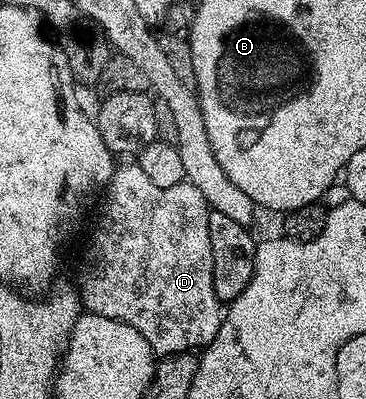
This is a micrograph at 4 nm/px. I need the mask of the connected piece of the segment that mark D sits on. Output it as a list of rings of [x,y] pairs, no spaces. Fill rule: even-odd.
[[[119,164],[115,167],[115,175],[105,187],[106,194],[103,211],[100,212],[99,219],[96,220],[95,227],[87,238],[87,247],[83,250],[83,267],[79,270],[79,287],[77,287],[82,305],[90,313],[116,318],[125,326],[137,328],[137,332],[141,332],[141,336],[149,340],[152,350],[159,356],[199,352],[210,346],[223,326],[225,310],[217,292],[213,292],[213,248],[209,244],[209,216],[212,209],[207,205],[205,196],[201,196],[201,188],[197,188],[192,182],[186,180],[181,184],[173,184],[173,188],[157,188],[157,184],[152,184],[145,176],[145,172],[141,172],[138,164],[131,164],[131,166]]]

